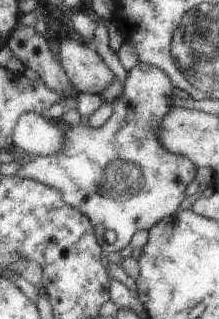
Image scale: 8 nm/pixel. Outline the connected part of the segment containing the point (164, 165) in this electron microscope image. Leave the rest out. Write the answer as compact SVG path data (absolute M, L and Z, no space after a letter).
M142 62L136 64L126 73L124 90L114 100L110 117L99 128L70 126L63 132L64 146L56 154L40 155L30 162L19 161L17 177L34 179L50 188L61 192L62 200L67 205L77 208L93 225L93 231L101 239L104 232L112 230L116 235L114 242L103 242L100 245L104 255L119 252L130 244L130 238L138 230L148 230L157 220L170 216L184 200L186 186L194 180L196 166L182 155L164 150L156 138L158 122L170 112L172 84L162 70Z

